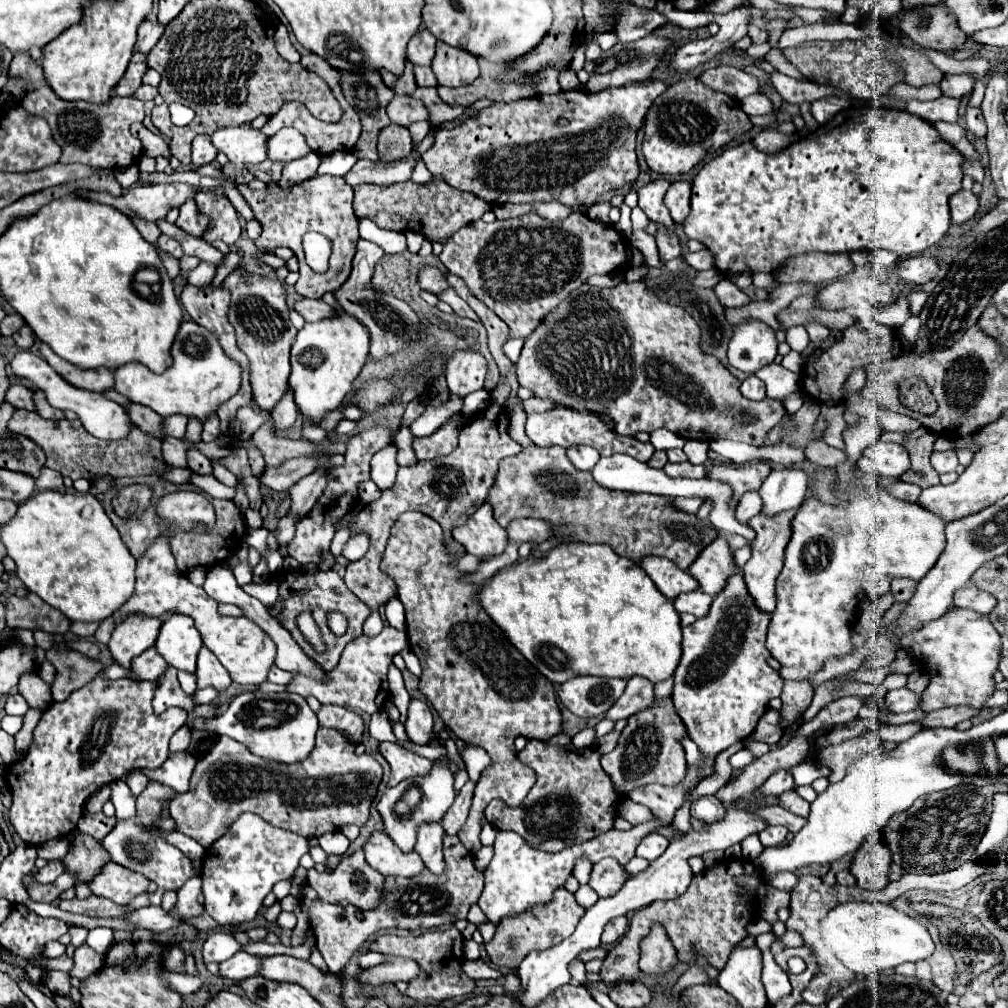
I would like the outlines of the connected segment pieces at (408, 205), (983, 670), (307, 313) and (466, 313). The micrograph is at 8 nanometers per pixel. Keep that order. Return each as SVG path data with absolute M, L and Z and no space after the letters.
M433 178L431 184L415 184L411 180L393 186L375 186L361 184L355 188L355 214L357 218L369 218L379 228L405 232L413 230L423 234L429 242L443 242L451 238L459 228L479 220L487 210L491 210L489 202L481 202L481 198L451 188L441 182L441 178Z
M955 608L939 620L929 622L921 630L907 634L899 640L901 648L915 660L925 660L931 682L923 692L921 710L941 710L947 706L973 706L983 708L983 702L995 690L993 672L999 666L999 634L987 616L973 610Z
M303 298L295 304L295 310L307 320L307 322L317 322L325 318L335 318L337 310L325 304L323 300L313 300L313 298Z
M449 288L447 292L442 293L446 295L446 303L455 310L455 314L459 314L459 316L463 316L463 318L471 318L471 320L481 323L479 316L469 308L469 304L467 304L463 298L457 296L457 292L455 292L453 288Z

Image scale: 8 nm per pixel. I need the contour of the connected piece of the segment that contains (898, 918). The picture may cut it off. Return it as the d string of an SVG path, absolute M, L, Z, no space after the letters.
M845 902L841 906L835 906L825 916L823 922L825 922L825 934L823 934L825 942L833 946L833 954L856 975L890 976L895 973L895 968L899 964L927 960L935 950L935 944L927 928L919 920L895 910L891 904Z

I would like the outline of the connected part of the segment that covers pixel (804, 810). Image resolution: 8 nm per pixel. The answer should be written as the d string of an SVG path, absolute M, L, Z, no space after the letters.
M793 790L781 794L781 804L785 806L785 810L789 810L789 812L793 812L793 814L798 814L804 818L808 818L809 816L810 803L805 802L803 798L799 798Z

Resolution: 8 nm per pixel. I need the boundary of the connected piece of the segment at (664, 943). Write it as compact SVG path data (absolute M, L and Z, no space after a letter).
M653 926L645 942L641 942L639 968L645 974L665 976L675 968L675 962L677 962L677 952L671 940L665 936L665 930L661 930L661 926Z

